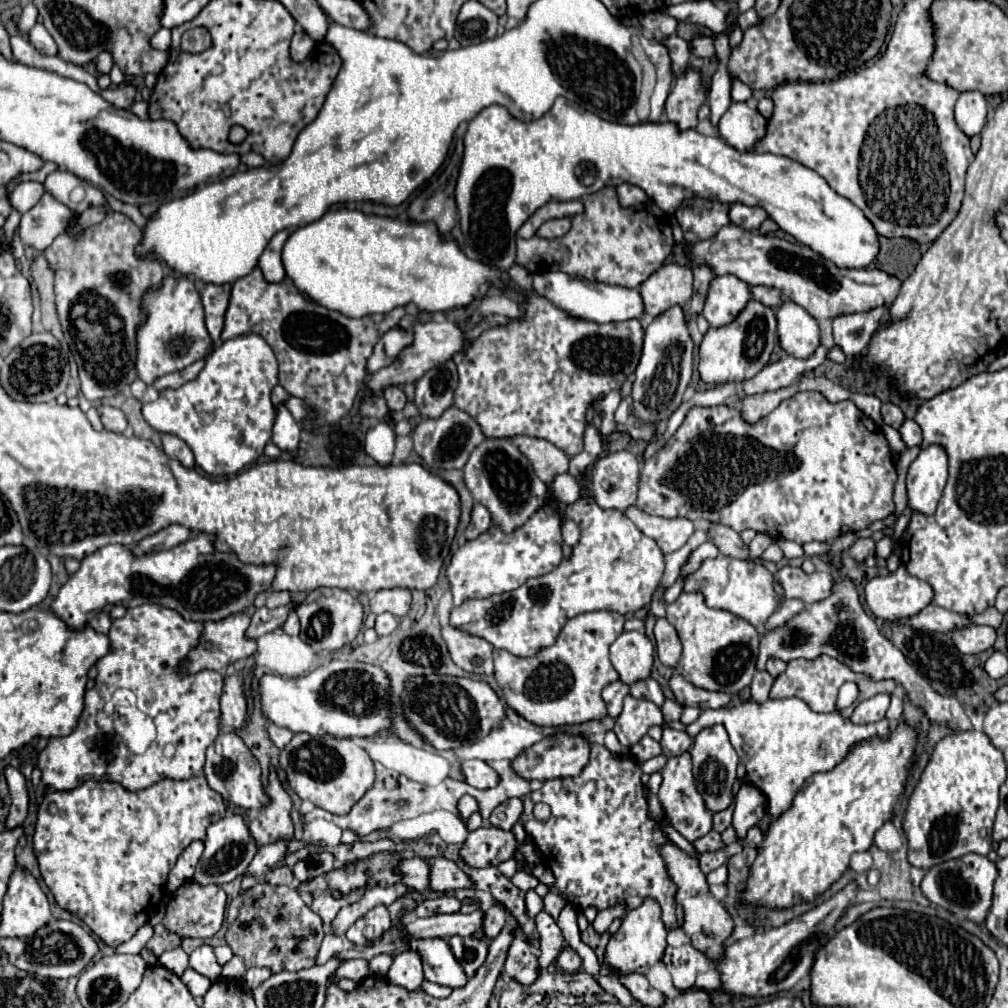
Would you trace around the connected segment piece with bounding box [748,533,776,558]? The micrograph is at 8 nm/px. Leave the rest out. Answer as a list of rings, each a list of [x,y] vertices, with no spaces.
[[[758,533],[748,545],[749,554],[752,558],[759,558],[762,553],[776,541],[767,534]]]

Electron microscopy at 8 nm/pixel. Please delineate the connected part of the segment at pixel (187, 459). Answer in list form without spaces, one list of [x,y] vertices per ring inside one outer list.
[[[163,434],[161,440],[163,440],[163,452],[169,458],[179,460],[179,464],[183,464],[185,468],[193,468],[195,466],[193,452],[191,452],[191,448],[183,440],[179,440],[177,436],[171,436],[171,434]]]

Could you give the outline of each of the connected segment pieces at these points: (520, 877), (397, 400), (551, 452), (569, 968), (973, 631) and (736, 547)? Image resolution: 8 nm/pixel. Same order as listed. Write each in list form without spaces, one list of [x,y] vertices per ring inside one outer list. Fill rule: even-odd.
[[[519,870],[519,872],[511,878],[511,882],[513,882],[519,890],[523,890],[523,892],[527,892],[527,890],[531,890],[531,888],[535,888],[535,886],[539,884],[539,880],[537,880],[533,874],[527,874],[525,870]]]
[[[397,386],[385,388],[385,390],[383,390],[383,398],[387,400],[389,410],[403,410],[405,404],[407,404],[407,396],[405,396],[403,390],[397,388]]]
[[[513,436],[507,440],[513,442],[529,458],[535,474],[545,484],[549,484],[557,474],[563,474],[569,470],[569,456],[547,440],[531,438],[531,436]]]
[[[565,946],[563,950],[561,950],[561,954],[559,954],[559,958],[557,958],[557,966],[559,966],[559,970],[561,972],[565,972],[565,974],[579,974],[579,970],[581,970],[581,958],[577,956],[577,952],[573,950],[573,948],[569,948],[569,946]]]
[[[973,624],[971,628],[955,628],[955,632],[951,632],[951,640],[959,648],[959,652],[979,654],[993,646],[995,630],[991,626],[977,626],[977,624]]]
[[[709,524],[709,538],[711,542],[719,548],[719,552],[723,556],[733,556],[733,558],[741,558],[741,560],[749,560],[747,554],[747,546],[741,542],[739,534],[733,528],[727,528],[725,524]]]

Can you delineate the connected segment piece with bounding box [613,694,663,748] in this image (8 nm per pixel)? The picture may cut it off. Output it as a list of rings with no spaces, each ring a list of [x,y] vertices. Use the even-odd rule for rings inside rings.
[[[631,694],[625,696],[623,712],[615,720],[613,732],[617,734],[619,742],[627,748],[637,744],[651,726],[661,726],[663,724],[663,714],[661,708],[657,708],[649,700],[637,700]]]

